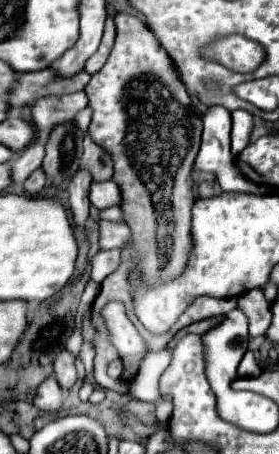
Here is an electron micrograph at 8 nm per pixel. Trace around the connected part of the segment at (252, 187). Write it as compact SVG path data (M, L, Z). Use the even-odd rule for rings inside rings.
M209 107L203 115L203 135L201 135L201 149L195 159L193 171L207 171L217 177L221 191L225 193L263 193L259 185L249 181L241 169L233 163L231 147L229 147L229 131L231 131L231 113L225 107Z

